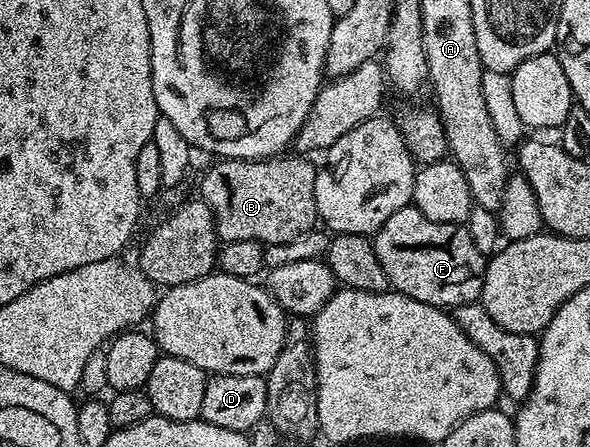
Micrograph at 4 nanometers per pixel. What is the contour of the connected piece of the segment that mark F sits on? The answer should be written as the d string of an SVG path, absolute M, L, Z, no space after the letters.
M411 204L400 208L400 212L392 212L392 216L388 216L388 220L384 220L384 224L373 235L372 241L376 260L380 260L391 287L397 293L439 308L463 306L481 299L488 258L480 252L480 248L476 248L465 225L436 224L436 220L428 220L424 212Z

